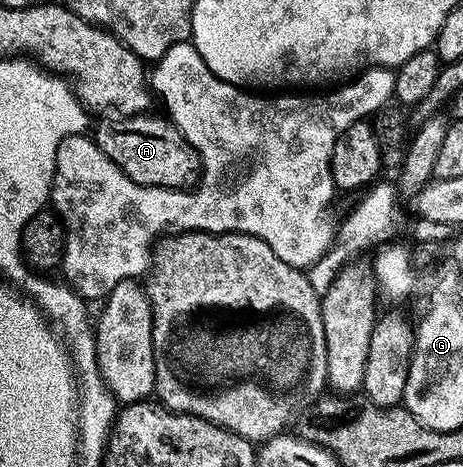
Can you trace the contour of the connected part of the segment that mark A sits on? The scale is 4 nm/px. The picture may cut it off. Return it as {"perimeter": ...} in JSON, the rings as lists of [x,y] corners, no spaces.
{"perimeter":[[[126,114],[121,118],[114,118],[118,120],[102,120],[98,124],[98,129],[92,132],[92,139],[101,152],[109,158],[115,166],[117,166],[122,173],[128,178],[132,178],[132,182],[142,184],[146,188],[189,188],[197,181],[200,175],[200,165],[198,162],[198,154],[194,151],[194,148],[184,138],[184,134],[177,126],[174,125],[169,119],[161,120],[158,116],[150,116],[151,114]]]}

